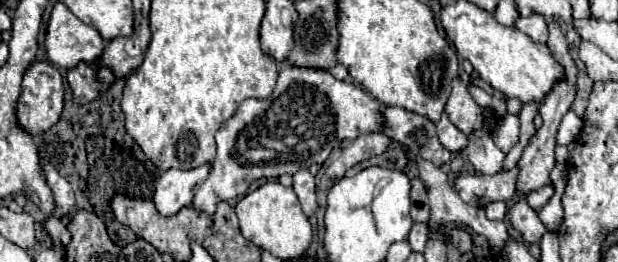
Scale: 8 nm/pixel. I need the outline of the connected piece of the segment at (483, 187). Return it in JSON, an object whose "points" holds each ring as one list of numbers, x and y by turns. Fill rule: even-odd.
{"points":[[518,168,510,172,498,172,492,176,486,174,458,174,454,178,454,190,466,204,486,206,494,200,512,200,516,194,516,176]]}

